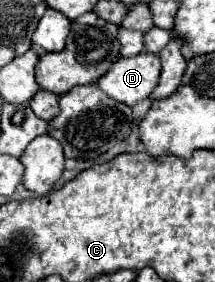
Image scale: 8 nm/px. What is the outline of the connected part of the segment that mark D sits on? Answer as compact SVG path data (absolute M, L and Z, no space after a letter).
M148 51L134 57L122 57L112 65L108 75L102 75L96 85L112 99L134 105L146 99L160 79L160 59Z

